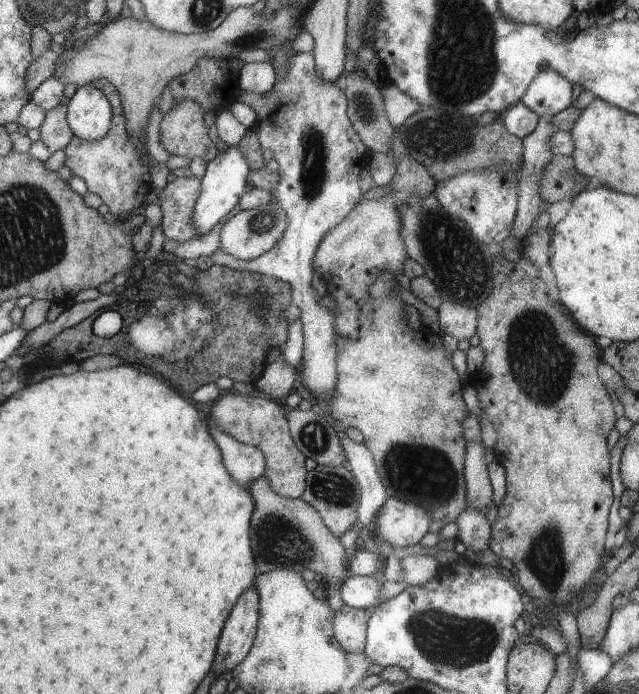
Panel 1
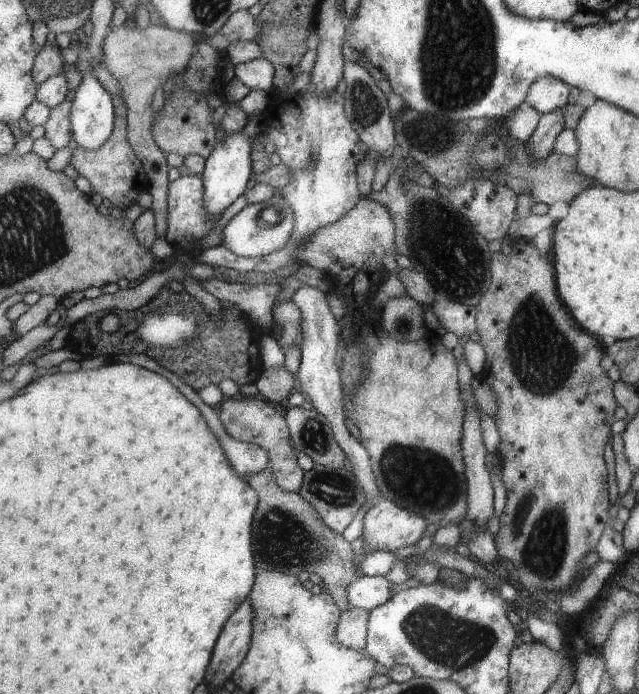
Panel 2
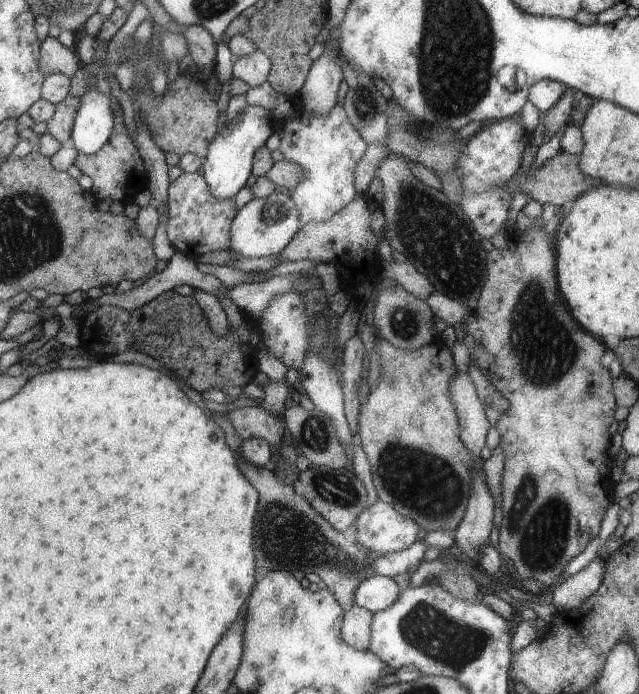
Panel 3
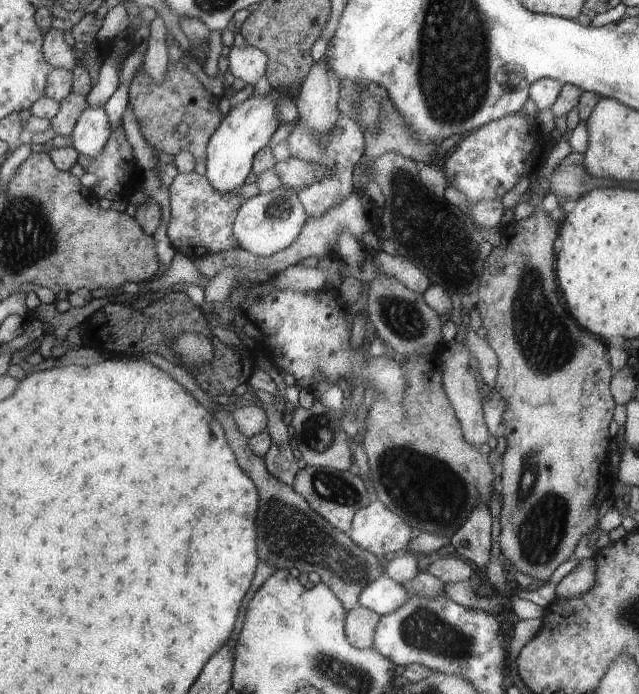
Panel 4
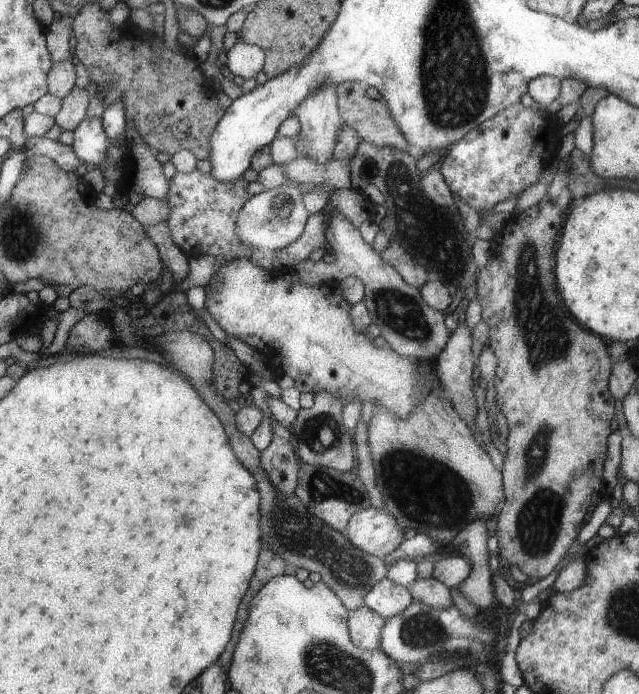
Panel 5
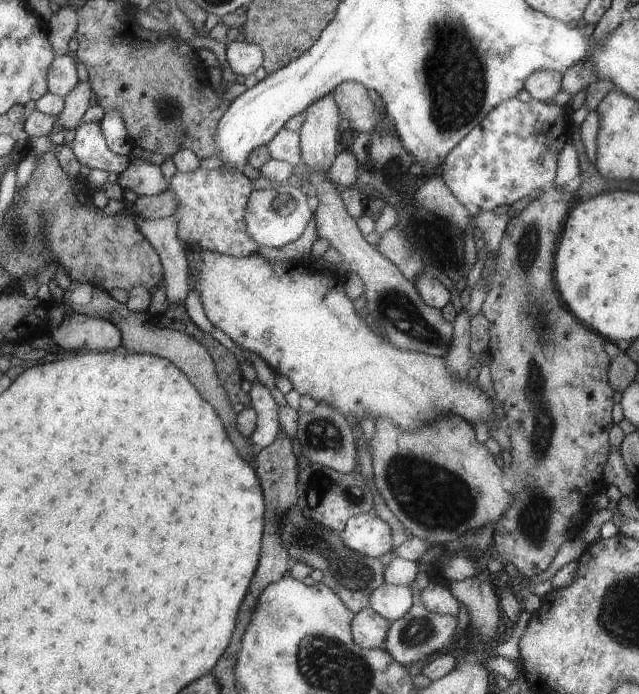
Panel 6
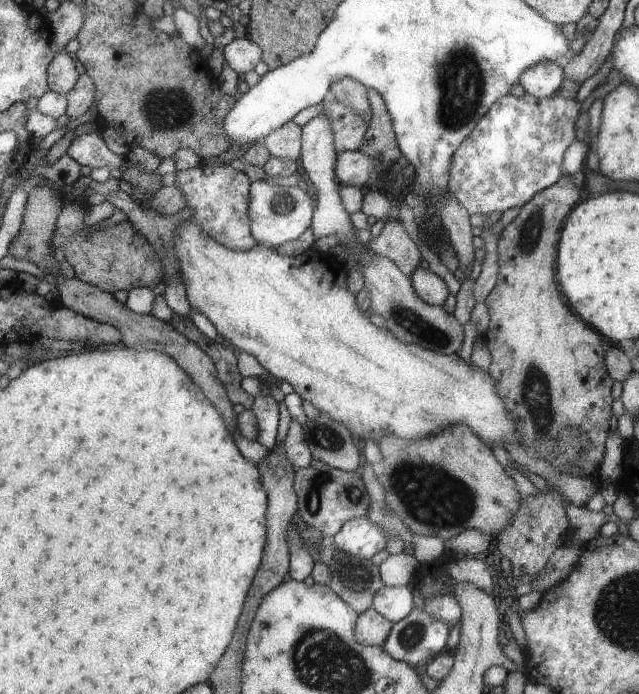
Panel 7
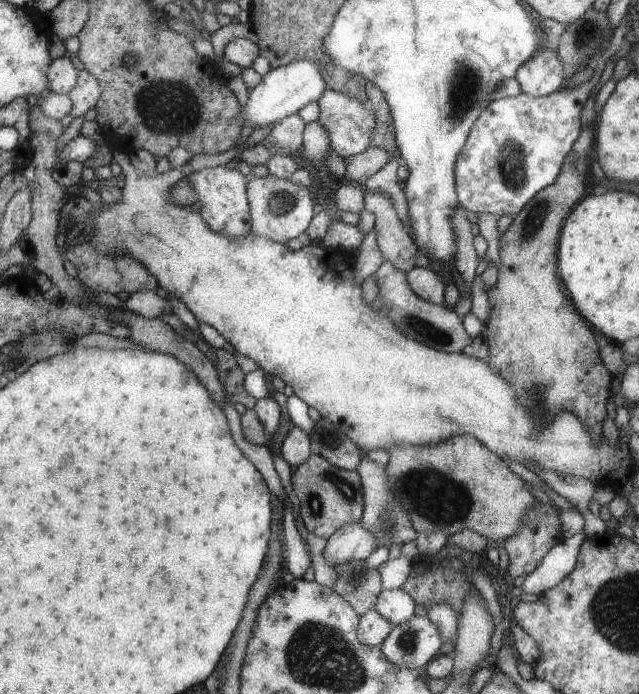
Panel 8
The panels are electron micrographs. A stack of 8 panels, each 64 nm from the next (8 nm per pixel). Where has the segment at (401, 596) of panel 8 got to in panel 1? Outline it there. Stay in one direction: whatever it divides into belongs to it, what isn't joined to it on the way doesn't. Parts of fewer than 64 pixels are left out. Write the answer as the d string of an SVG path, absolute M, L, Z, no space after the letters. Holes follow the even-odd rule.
M350 576L340 586L342 600L355 609L368 610L382 599L381 592L385 581L382 577Z

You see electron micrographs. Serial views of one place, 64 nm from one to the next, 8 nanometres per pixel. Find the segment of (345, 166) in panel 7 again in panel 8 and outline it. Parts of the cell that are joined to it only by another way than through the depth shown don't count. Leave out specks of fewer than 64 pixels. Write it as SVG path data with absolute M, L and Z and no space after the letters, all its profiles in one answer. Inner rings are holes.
M382 146L370 147L352 159L346 158L347 171L344 172L342 181L354 185L362 184L376 172L379 172L389 162L388 150Z

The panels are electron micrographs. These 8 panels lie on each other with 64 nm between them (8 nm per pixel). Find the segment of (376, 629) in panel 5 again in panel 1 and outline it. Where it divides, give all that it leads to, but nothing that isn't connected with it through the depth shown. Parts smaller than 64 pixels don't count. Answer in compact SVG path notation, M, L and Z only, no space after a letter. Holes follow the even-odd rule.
M346 604L336 611L335 638L348 652L363 652L365 650L367 623L370 622L370 614L366 614L366 611Z

